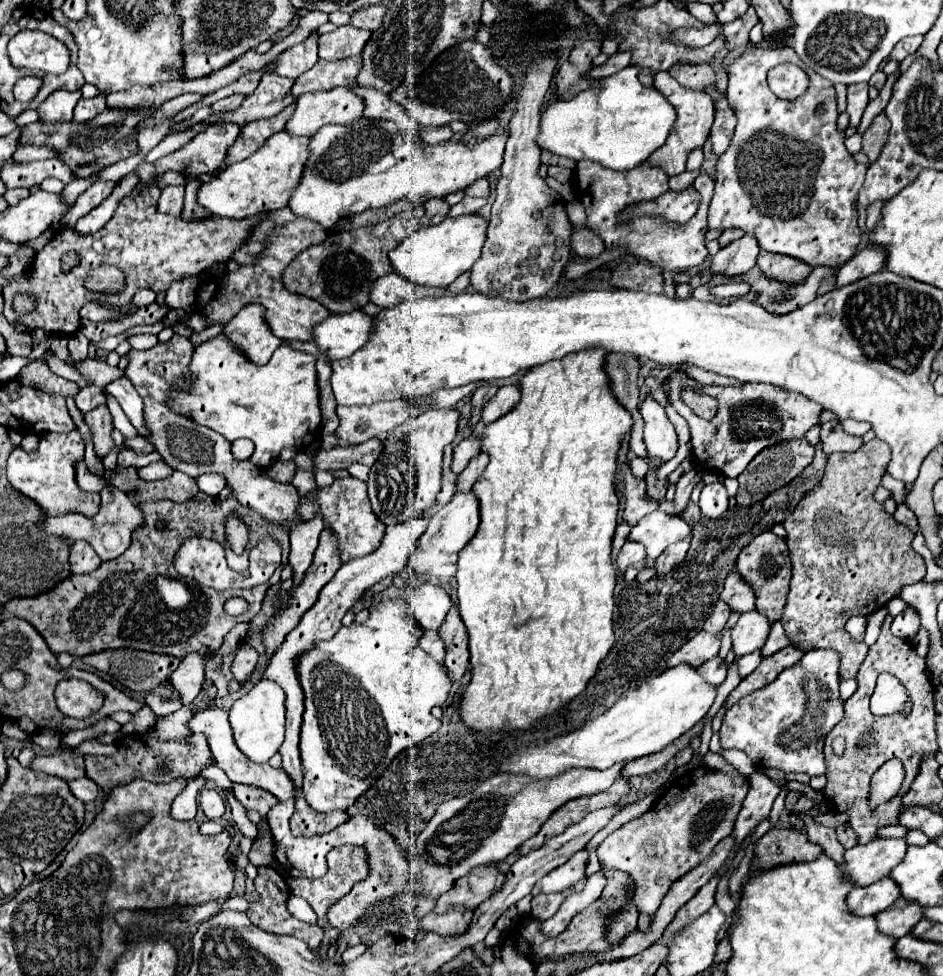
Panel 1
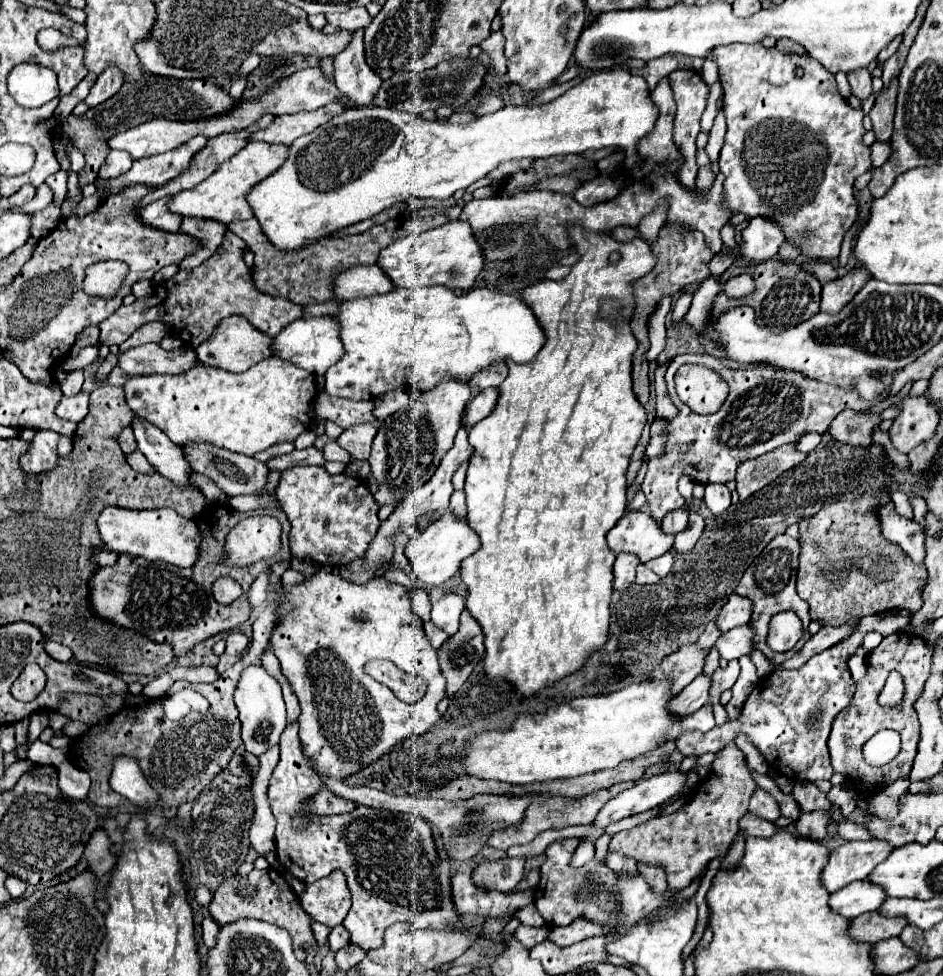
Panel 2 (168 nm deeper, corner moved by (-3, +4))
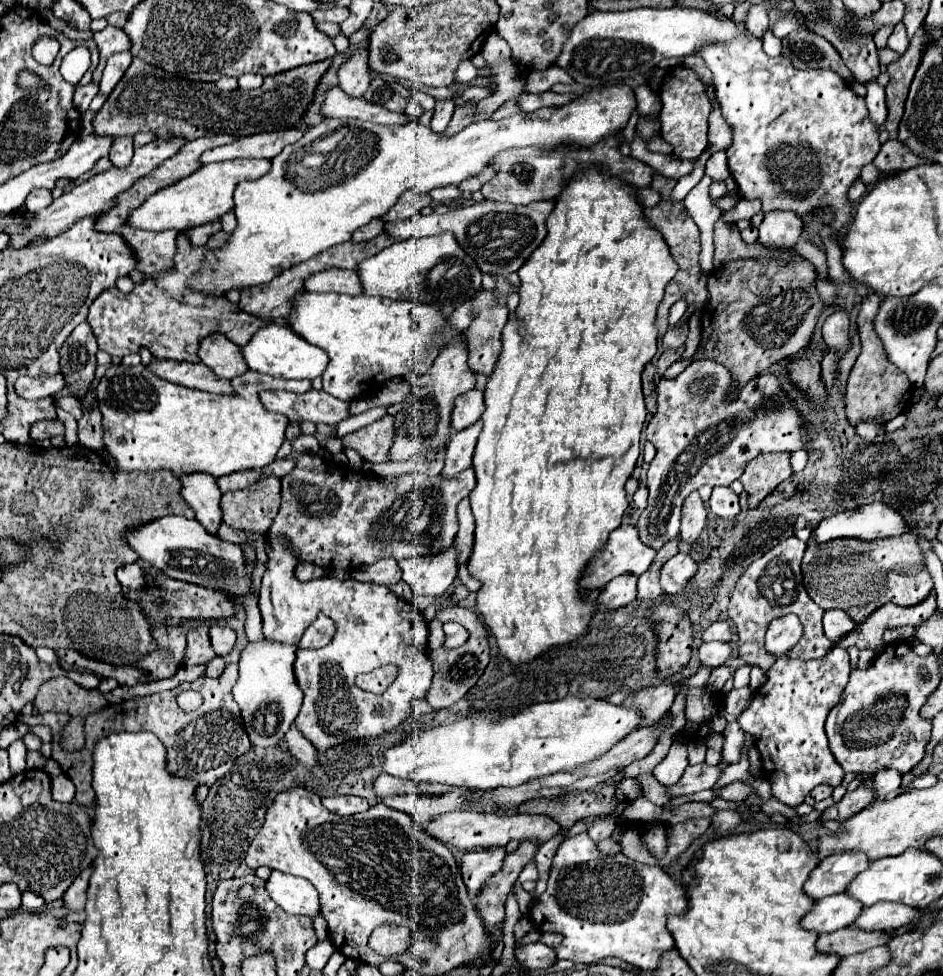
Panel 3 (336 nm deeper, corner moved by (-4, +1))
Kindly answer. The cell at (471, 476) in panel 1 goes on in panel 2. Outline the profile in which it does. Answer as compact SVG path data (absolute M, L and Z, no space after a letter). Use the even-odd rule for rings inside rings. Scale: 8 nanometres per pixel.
M454 490L450 498L450 510L456 512L456 516L466 516L466 496L460 490Z

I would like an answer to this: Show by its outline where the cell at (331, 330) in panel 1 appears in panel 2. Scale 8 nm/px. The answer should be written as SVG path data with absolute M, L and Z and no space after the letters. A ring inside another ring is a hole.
M316 316L316 318L300 318L288 324L276 338L274 338L274 352L294 362L296 366L310 370L316 376L322 376L340 356L344 356L344 342L340 340L340 326L336 324L334 316Z

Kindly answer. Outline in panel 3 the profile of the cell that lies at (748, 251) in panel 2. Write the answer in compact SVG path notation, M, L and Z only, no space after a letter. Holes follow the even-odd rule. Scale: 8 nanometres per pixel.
M769 211L759 225L759 241L775 243L783 247L793 247L803 231L801 217L793 215L793 211Z

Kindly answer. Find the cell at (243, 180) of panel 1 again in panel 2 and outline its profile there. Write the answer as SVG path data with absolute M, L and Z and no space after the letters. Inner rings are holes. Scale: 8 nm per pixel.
M250 142L244 150L240 150L236 156L226 160L210 178L200 182L198 186L184 190L170 200L170 210L178 212L180 216L196 216L196 218L212 218L220 220L224 224L236 222L236 220L248 220L252 218L252 208L248 208L248 192L260 182L266 180L266 176L272 176L280 164L288 158L288 148L284 144L264 144L264 142Z

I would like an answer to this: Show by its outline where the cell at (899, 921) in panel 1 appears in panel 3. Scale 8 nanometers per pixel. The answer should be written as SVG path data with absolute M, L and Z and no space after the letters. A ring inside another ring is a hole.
M845 927L841 931L833 931L833 933L825 933L817 937L817 951L825 953L825 955L837 955L837 957L849 957L861 951L867 951L871 947L877 945L885 945L889 941L889 937L885 933L867 933L861 929L853 929L853 927Z

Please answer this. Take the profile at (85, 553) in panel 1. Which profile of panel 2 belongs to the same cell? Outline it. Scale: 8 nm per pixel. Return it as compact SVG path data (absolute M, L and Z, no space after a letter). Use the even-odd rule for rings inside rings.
M96 550L92 554L92 558L94 558L94 562L98 566L110 566L110 564L114 564L118 560L118 556L114 552L108 552L108 550Z

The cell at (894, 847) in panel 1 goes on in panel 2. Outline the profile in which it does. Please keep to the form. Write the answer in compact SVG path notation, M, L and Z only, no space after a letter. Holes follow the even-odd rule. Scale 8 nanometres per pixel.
M886 840L844 842L830 852L828 866L822 872L822 884L828 892L836 892L854 880L866 880L868 872L892 854Z

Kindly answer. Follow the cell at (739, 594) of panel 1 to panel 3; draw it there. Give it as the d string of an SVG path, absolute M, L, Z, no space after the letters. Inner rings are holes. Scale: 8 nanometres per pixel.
M717 621L711 627L707 627L703 633L703 641L725 641L727 643L731 641L731 637L733 637L733 631L727 621Z

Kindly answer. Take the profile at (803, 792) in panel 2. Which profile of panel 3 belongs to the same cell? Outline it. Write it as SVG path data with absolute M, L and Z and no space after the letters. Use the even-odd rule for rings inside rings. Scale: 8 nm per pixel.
M817 785L809 795L807 795L807 799L805 799L805 803L809 803L809 805L815 805L817 801L823 801L823 799L827 799L827 797L831 797L831 793L833 793L833 787L829 787L829 785Z

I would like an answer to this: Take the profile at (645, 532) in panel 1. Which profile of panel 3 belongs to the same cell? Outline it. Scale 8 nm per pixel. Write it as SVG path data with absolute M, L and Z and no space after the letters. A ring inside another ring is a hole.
M619 525L619 527L609 535L609 539L605 541L601 553L595 555L595 559L587 565L585 573L583 573L581 579L579 579L579 585L581 585L581 589L583 589L585 593L591 593L591 591L601 591L601 589L605 587L605 583L609 583L609 581L615 579L617 575L631 573L631 575L635 575L635 577L641 577L641 575L649 569L649 565L651 565L653 559L655 559L655 551L653 551L651 547L647 547L647 545L641 543L637 529L635 529L633 525Z

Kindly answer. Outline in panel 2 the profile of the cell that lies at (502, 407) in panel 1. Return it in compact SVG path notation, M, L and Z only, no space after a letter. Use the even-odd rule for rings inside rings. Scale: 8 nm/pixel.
M496 388L480 390L480 394L468 404L464 422L466 422L468 426L474 426L476 422L484 420L484 418L496 408L496 402L498 402L498 390L496 390Z

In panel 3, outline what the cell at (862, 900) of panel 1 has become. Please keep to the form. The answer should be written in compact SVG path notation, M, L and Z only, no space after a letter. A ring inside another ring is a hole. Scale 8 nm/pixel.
M845 893L829 895L815 901L811 911L801 919L801 927L819 935L833 933L837 929L849 927L859 917L861 909L863 905Z

